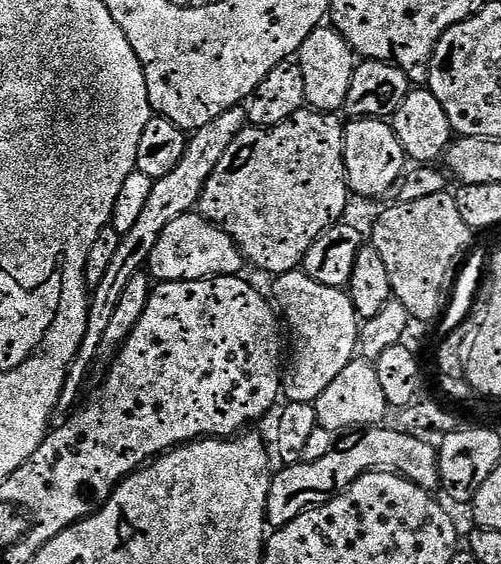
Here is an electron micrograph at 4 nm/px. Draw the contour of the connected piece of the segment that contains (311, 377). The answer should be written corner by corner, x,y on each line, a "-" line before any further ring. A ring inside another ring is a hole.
295,270
277,277
273,283
272,300
284,321
289,347
290,344
294,347
294,357
291,360
289,357
284,372
284,396
292,404
313,405
336,382
344,366
356,358
360,348
360,321
345,291
320,286
305,271

